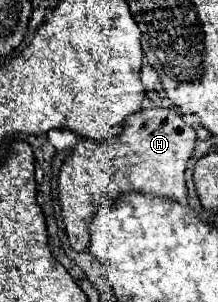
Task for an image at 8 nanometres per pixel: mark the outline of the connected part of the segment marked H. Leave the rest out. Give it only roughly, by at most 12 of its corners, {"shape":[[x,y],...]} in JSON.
{"shape":[[164,106],[106,142],[80,138],[60,168],[70,246],[88,250],[106,200],[188,204],[194,128]]}

